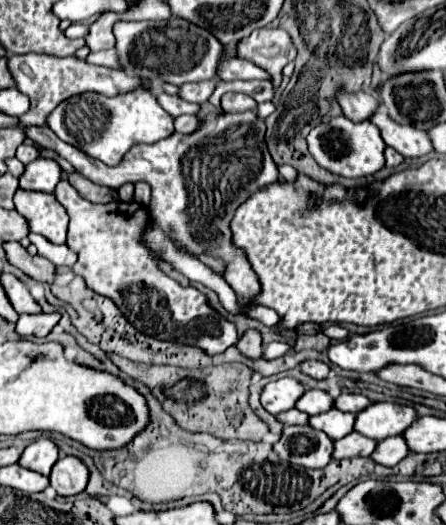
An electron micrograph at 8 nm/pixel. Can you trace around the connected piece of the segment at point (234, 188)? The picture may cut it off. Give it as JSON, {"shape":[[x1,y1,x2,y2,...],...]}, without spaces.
{"shape":[[255,111,209,113,199,119,199,127,189,135,175,131,155,145,133,145,117,167,99,163,77,147,71,147,53,131,47,131,47,125,31,127,27,137,41,147,55,149,77,171,99,185,119,189,119,183,147,181,153,189,151,217,159,223,159,227,163,227,163,231,167,231,167,227,177,231,171,235,171,239,175,239,175,243,179,243,179,247,183,247,183,251,193,257,201,253,209,253,213,257,223,255,223,259,227,259,225,279,235,289,239,307,251,319,257,319,271,329,281,323,281,317,269,307,255,307,247,303,251,295,257,295,259,283,251,271,251,265,247,259,243,259,243,251,235,251,235,247,231,247,229,231,231,215,239,203,249,199,257,189,279,181,277,165,273,163,265,145,265,121,261,121]]}

